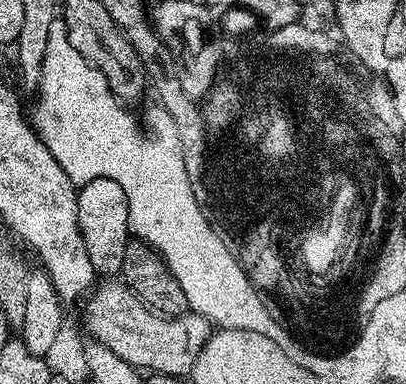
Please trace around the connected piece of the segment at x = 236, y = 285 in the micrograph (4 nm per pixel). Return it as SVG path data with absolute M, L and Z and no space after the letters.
M56 19L49 26L49 43L45 43L43 74L37 92L39 102L35 105L33 128L39 134L40 140L53 153L53 157L74 186L84 185L93 179L113 179L113 183L121 183L121 191L125 191L127 196L130 232L162 257L173 279L181 283L181 291L185 291L188 306L219 329L245 328L246 331L265 331L270 337L277 339L279 346L291 353L294 362L302 367L312 368L313 362L308 353L297 351L285 327L273 323L263 313L264 306L258 301L256 292L247 288L240 269L231 264L228 242L222 241L215 234L218 233L216 226L211 224L197 193L195 197L196 186L186 173L185 159L182 157L181 135L169 111L160 103L149 106L147 130L142 133L134 115L127 110L130 108L112 95L107 80L73 48L73 43L69 43L67 28L62 19Z

